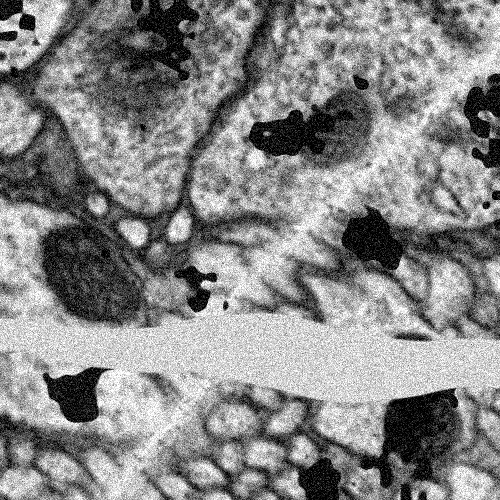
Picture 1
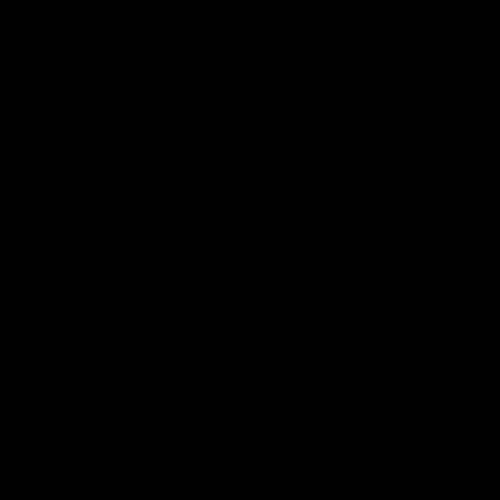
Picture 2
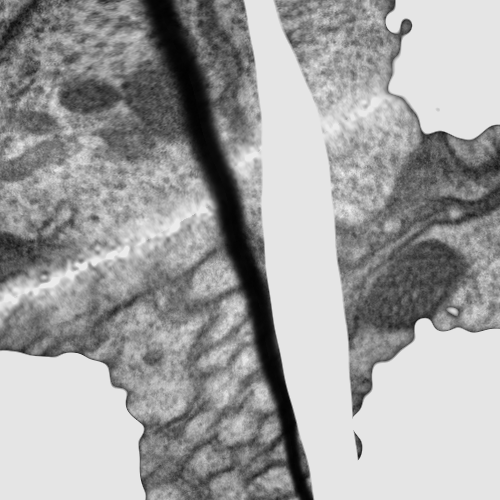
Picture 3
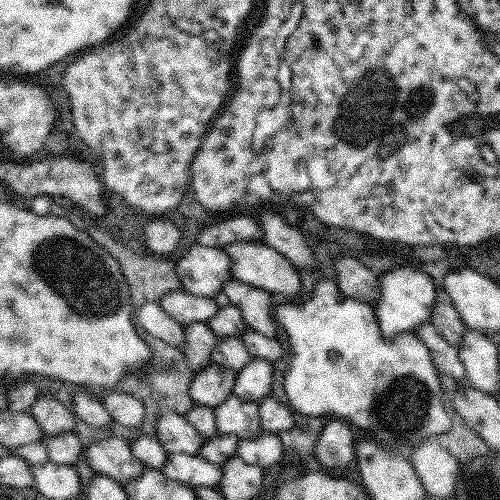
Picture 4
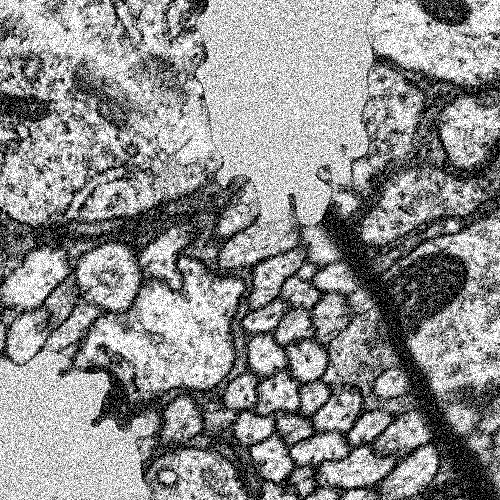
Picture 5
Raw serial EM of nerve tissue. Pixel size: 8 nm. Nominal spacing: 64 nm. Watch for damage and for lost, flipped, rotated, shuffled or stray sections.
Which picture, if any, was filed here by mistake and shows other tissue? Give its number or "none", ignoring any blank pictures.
none

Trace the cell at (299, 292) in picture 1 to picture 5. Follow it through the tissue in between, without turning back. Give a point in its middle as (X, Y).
(268, 276)

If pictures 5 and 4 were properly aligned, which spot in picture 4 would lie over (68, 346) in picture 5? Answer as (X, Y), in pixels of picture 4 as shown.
(432, 360)

